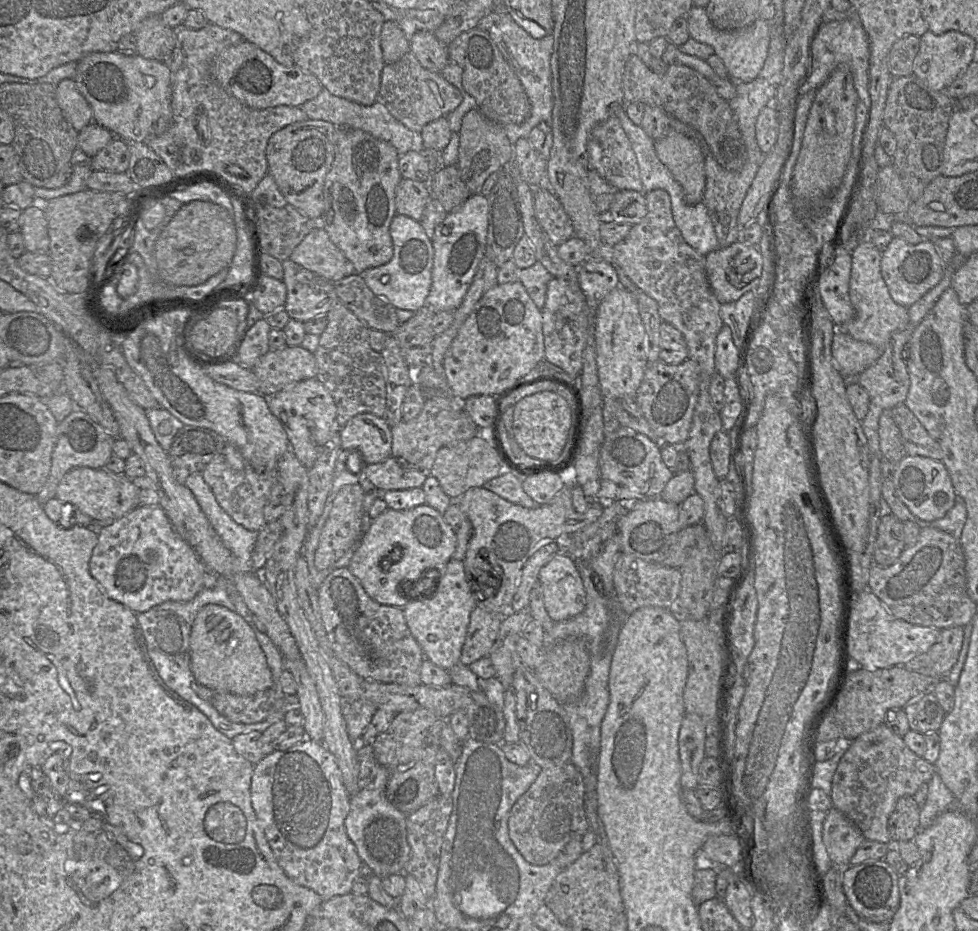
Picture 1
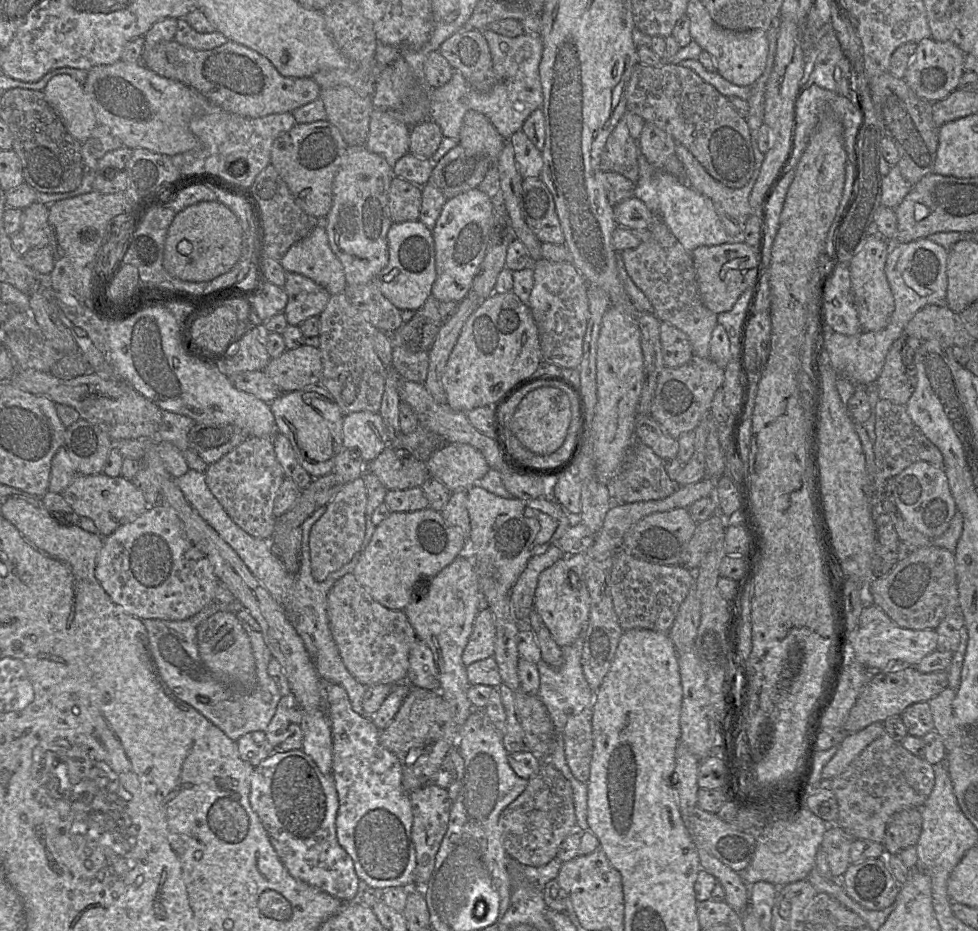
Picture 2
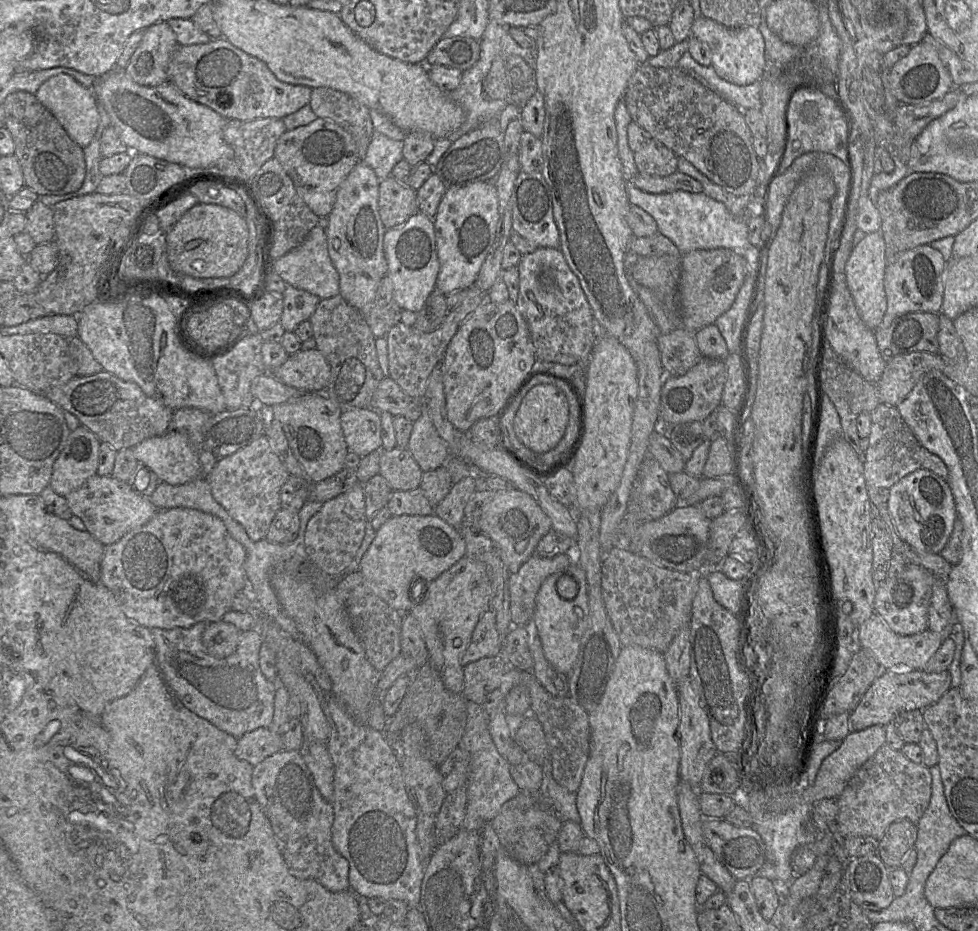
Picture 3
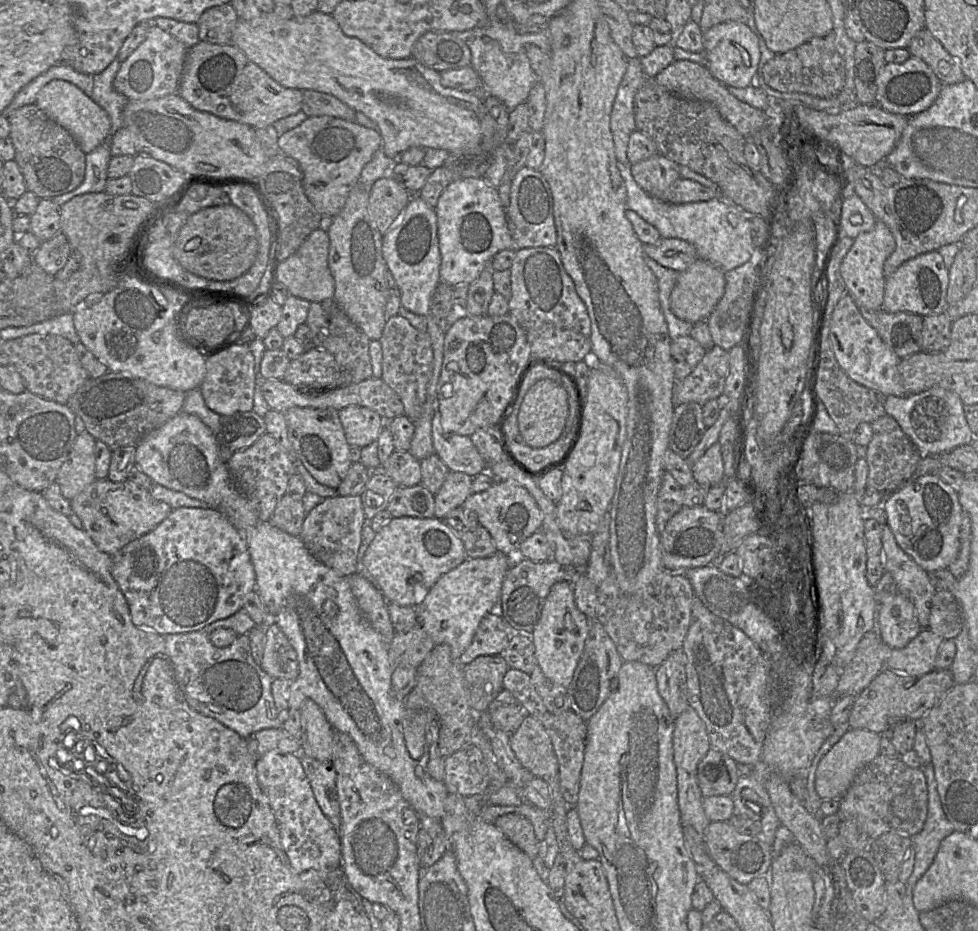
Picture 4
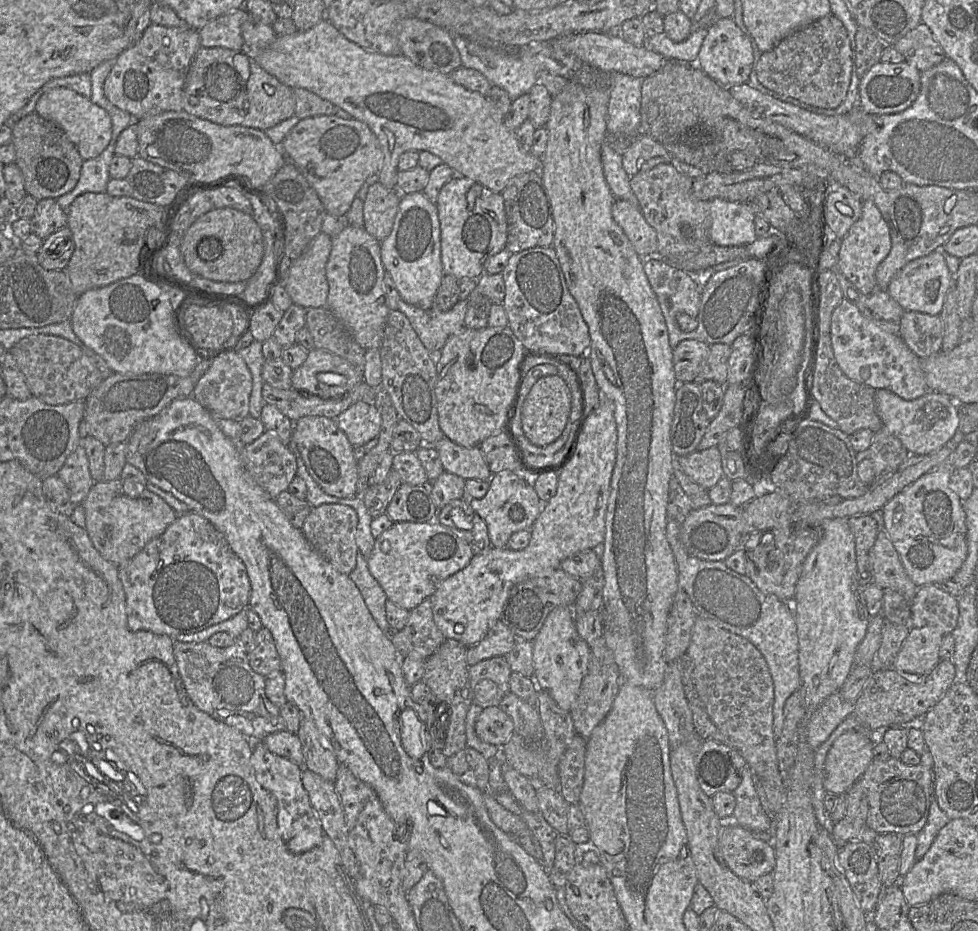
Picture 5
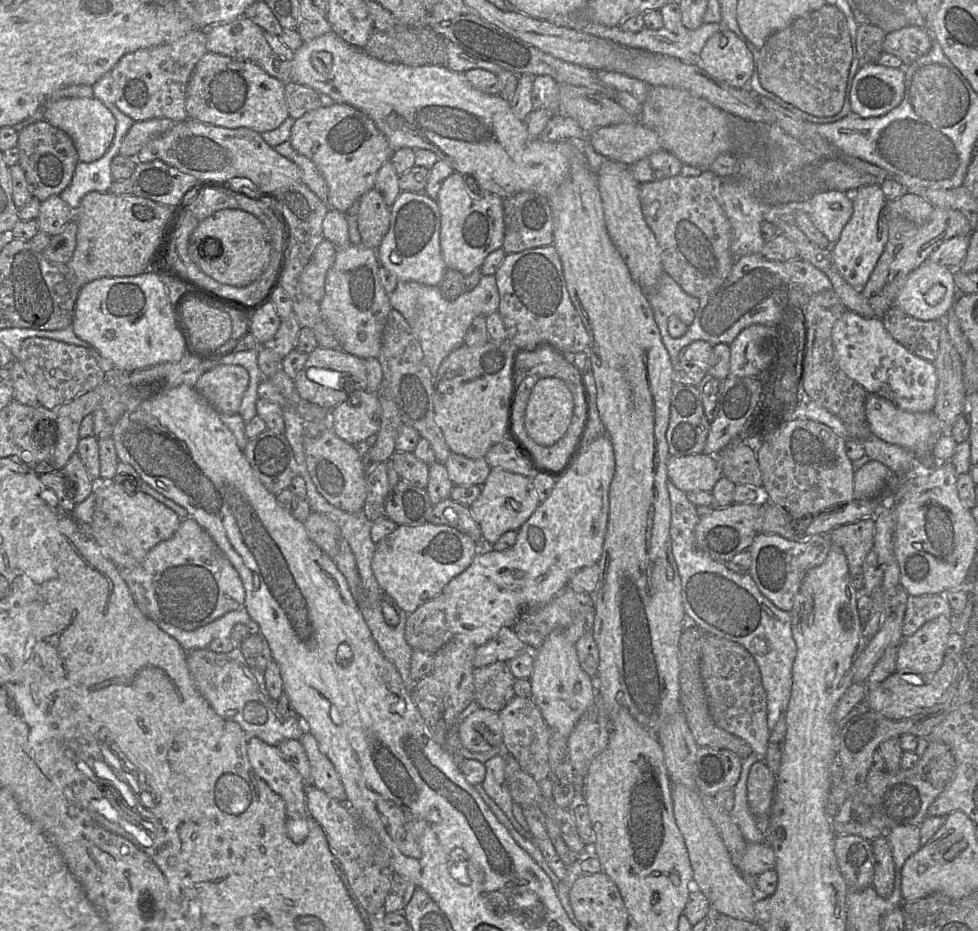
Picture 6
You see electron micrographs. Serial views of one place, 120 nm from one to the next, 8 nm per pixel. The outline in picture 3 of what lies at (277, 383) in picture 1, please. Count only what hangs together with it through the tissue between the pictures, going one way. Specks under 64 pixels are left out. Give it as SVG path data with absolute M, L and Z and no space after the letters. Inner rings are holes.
M318 349L290 354L285 363L267 373L304 393L325 393L330 382L330 365Z

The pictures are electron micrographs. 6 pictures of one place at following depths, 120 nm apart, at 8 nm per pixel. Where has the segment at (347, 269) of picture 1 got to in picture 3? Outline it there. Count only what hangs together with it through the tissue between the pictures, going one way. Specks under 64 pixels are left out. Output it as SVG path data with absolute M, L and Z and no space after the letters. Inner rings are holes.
M319 226L313 227L299 246L276 259L273 263L275 273L287 285L309 292L321 300L339 294L339 274L328 254L325 230Z

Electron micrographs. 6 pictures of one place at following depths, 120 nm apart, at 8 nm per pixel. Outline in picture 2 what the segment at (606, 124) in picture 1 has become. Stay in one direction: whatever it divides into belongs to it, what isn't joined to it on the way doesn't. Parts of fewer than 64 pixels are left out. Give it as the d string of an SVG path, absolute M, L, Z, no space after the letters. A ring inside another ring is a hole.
M620 119L607 138L601 154L601 170L619 173L635 185L638 181L638 145L627 128L625 119Z

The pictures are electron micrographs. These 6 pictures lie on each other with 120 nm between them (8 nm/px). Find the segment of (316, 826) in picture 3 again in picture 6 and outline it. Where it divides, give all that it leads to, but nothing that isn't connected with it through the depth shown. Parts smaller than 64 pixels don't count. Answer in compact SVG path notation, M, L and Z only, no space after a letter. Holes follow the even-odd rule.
M249 736L247 743L248 758L254 772L278 794L286 805L286 833L295 843L302 843L308 836L309 813L306 807L306 785L299 772L285 761L278 746L271 746L257 737Z

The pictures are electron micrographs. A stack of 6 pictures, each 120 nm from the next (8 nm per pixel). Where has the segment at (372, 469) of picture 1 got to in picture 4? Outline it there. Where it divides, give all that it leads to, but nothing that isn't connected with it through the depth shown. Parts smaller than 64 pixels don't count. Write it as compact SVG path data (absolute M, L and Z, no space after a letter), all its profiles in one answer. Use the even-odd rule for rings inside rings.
M395 450L382 464L381 470L389 475L397 486L411 487L422 481L421 461L408 451Z

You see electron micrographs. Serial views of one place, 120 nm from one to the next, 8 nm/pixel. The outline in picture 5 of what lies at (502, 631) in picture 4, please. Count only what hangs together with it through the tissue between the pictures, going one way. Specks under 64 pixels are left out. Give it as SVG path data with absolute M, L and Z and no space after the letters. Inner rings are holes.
M501 620L495 621L485 637L467 647L466 661L469 666L494 656L505 656L515 645L517 638Z

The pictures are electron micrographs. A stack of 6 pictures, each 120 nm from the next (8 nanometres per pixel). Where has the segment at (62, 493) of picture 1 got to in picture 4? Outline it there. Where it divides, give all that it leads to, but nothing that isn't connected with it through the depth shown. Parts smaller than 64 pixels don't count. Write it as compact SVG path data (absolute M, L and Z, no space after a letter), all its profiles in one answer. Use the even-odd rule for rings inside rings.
M96 479L70 500L71 508L84 525L84 530L103 552L112 556L129 542L157 527L172 511L165 502L154 499L149 489L127 480L113 482Z

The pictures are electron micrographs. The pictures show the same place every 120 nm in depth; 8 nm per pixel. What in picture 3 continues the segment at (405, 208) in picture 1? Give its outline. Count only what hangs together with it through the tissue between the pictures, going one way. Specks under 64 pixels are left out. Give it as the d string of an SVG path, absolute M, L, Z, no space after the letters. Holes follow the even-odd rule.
M392 176L380 180L378 210L386 229L400 227L419 211L416 191Z

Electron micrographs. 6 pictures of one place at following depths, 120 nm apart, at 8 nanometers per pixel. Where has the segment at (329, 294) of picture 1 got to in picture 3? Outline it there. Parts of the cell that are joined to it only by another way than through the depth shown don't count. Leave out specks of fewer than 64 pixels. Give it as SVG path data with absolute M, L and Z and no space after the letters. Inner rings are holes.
M287 285L283 293L283 311L279 320L283 329L294 332L301 322L309 321L320 300L309 292Z

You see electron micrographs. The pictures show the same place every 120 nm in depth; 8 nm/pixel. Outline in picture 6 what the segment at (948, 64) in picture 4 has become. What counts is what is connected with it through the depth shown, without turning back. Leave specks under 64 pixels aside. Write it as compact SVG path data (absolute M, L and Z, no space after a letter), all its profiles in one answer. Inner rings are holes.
M906 26L886 34L882 53L898 57L904 66L927 54L932 46L932 34L926 27Z

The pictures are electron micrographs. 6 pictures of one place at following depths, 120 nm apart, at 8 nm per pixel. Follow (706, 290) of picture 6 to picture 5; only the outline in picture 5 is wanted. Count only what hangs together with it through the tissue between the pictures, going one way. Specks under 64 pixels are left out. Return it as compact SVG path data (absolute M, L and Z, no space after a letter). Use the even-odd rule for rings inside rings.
M672 163L659 164L650 170L641 170L630 177L630 186L639 202L639 209L648 224L656 231L658 239L657 256L662 259L682 257L688 252L698 251L709 242L708 232L711 227L709 202L699 200L693 193L694 180L682 173Z

